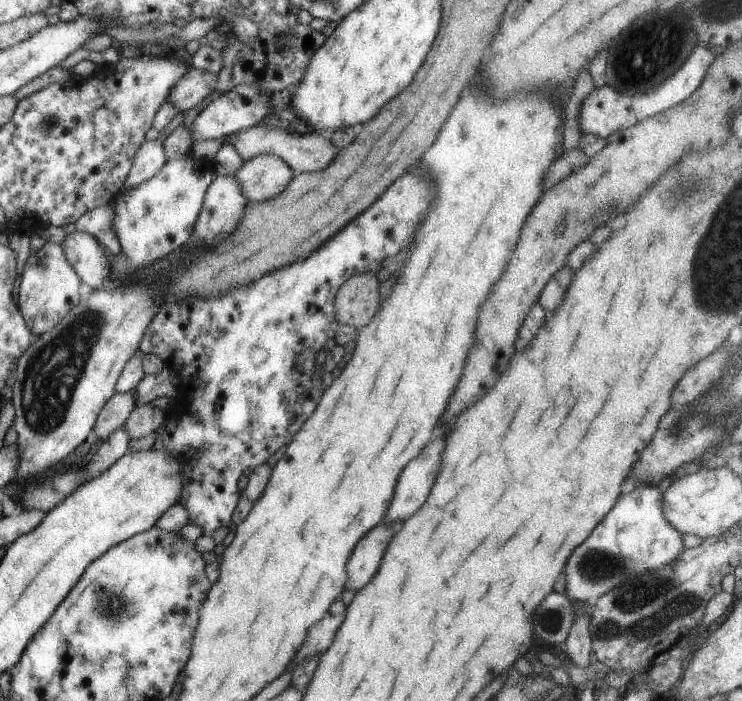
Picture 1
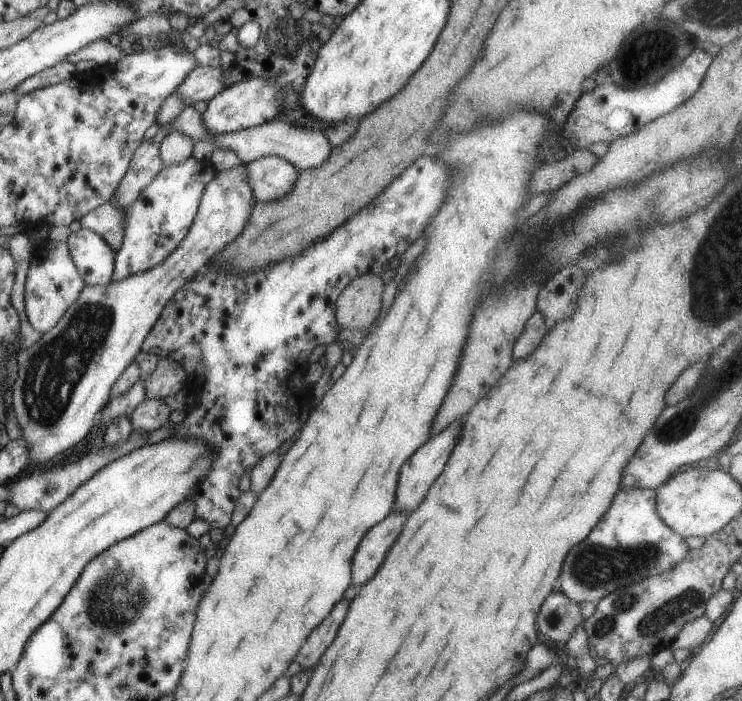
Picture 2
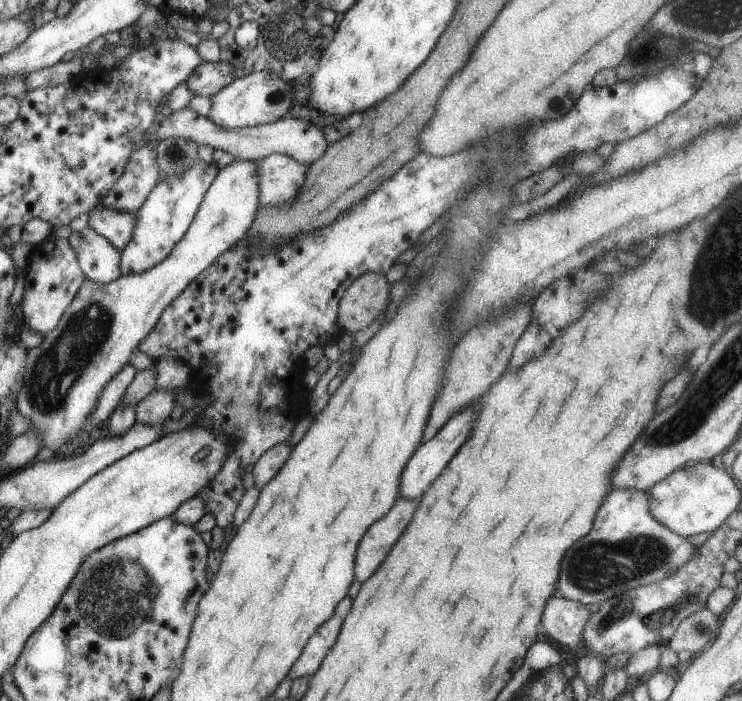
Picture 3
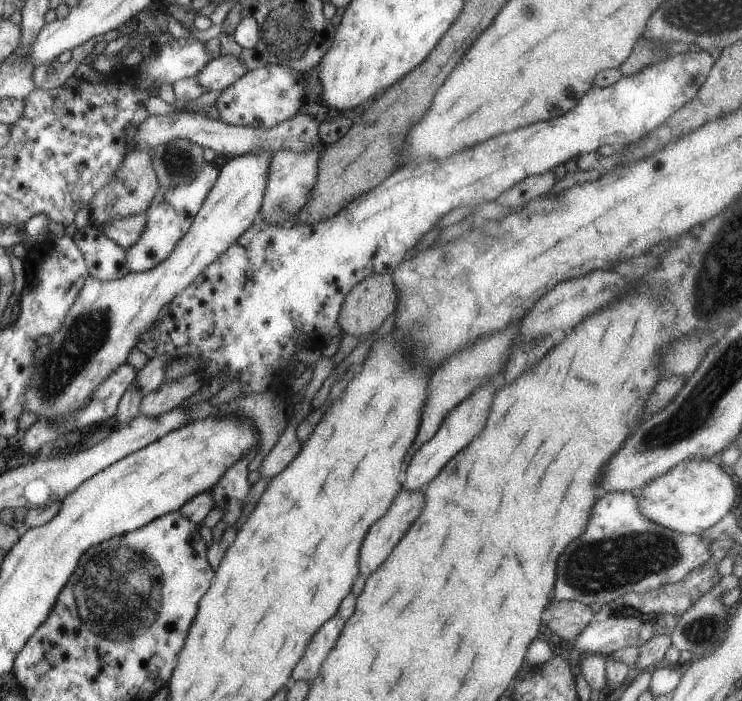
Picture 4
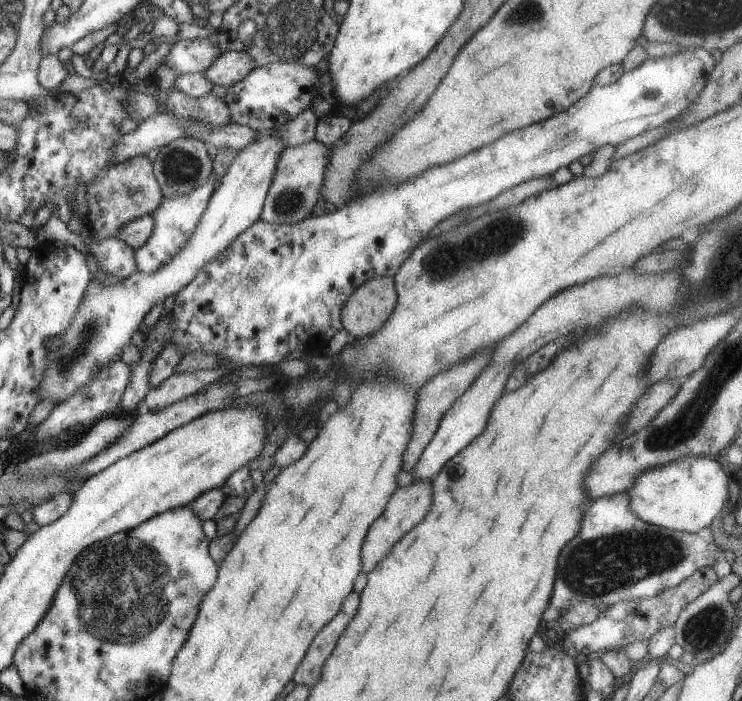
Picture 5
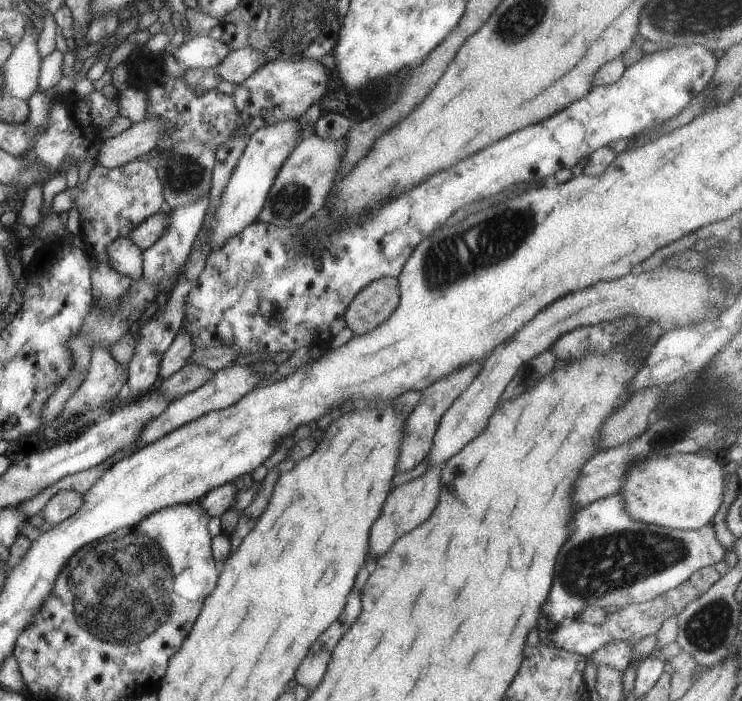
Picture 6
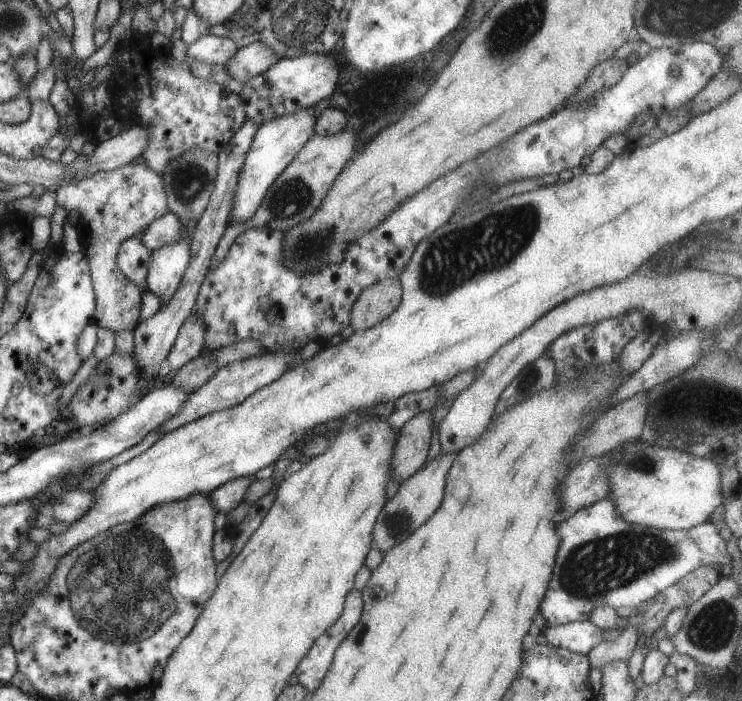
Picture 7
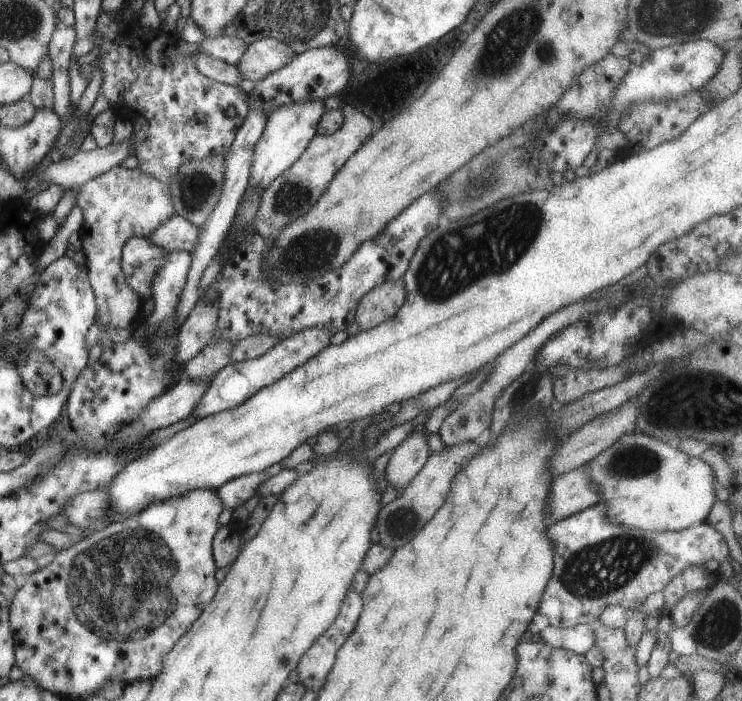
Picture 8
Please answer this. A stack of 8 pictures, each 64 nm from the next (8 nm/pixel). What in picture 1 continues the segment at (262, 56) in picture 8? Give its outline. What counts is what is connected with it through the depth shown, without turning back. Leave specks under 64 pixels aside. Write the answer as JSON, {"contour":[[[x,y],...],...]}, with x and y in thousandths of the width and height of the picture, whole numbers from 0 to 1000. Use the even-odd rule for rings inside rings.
{"contour":[[[256,94],[226,134],[224,144],[245,161],[260,154],[280,134],[291,128],[291,106]]]}

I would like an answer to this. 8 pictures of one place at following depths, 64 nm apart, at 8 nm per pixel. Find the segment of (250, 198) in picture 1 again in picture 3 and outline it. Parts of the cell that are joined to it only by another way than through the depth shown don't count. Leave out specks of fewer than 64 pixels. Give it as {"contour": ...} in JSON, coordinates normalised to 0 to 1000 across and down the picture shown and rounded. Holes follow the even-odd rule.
{"contour":[[[376,218],[345,227],[344,231],[348,291],[356,295],[377,295],[392,288],[410,261],[415,237]]]}

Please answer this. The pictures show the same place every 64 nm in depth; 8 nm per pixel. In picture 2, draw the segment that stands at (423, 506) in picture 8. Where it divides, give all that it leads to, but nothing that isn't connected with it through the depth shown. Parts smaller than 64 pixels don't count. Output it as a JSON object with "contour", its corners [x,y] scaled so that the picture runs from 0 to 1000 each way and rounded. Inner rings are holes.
{"contour":[[[524,730],[513,745],[492,759],[473,799],[473,833],[487,836],[505,819],[527,773],[532,773],[546,739],[549,733]]]}

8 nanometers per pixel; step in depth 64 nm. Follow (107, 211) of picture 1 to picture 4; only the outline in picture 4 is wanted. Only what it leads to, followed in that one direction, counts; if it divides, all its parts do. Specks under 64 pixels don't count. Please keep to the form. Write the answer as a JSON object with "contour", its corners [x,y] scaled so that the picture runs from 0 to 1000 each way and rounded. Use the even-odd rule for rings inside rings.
{"contour":[[[185,304],[179,308],[151,312],[136,324],[131,324],[147,342],[156,345],[163,354],[173,355],[187,342],[197,321],[197,305]]]}

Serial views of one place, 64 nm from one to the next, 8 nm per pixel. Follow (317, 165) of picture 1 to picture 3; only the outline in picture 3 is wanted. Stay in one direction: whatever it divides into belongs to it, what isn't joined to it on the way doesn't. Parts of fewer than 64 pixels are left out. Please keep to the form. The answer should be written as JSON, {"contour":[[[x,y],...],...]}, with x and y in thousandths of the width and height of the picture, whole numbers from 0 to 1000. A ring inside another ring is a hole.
{"contour":[[[251,151],[244,157],[222,164],[210,160],[204,177],[194,185],[191,194],[199,203],[205,200],[217,203],[230,195],[248,198],[249,203],[260,203],[263,208],[272,205],[274,208],[284,208],[287,214],[299,214],[311,220],[315,227],[344,230],[368,218],[385,220],[414,237],[429,227],[442,207],[433,183],[427,183],[408,170],[384,165],[356,178],[302,184],[292,180],[282,167],[268,165]]]}

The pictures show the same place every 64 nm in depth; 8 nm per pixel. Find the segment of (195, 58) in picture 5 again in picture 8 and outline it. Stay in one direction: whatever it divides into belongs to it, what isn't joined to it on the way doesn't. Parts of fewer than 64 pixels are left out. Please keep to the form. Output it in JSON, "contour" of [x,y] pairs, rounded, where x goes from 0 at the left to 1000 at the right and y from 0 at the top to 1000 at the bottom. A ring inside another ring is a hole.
{"contour":[[[287,51],[287,54],[274,54],[261,73],[265,77],[276,77],[284,83],[292,83],[298,88],[317,93],[317,88],[325,83],[334,63],[325,60],[325,54],[317,51]]]}

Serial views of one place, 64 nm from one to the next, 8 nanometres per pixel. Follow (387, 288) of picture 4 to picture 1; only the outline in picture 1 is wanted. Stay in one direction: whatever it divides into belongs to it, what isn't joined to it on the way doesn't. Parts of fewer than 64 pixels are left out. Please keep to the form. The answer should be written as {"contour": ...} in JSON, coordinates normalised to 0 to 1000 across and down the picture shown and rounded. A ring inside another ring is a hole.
{"contour":[[[499,388],[472,394],[450,425],[453,458],[480,469],[500,459],[500,451],[511,437],[511,404],[508,394]]]}

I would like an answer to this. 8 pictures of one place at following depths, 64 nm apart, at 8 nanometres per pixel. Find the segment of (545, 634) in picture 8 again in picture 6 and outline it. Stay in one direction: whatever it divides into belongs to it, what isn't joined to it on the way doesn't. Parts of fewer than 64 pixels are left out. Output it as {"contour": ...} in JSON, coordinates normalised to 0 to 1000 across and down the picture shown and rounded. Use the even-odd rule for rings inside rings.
{"contour":[[[950,807],[934,816],[915,836],[888,847],[879,856],[845,862],[832,867],[827,873],[815,876],[815,882],[809,890],[796,892],[775,884],[753,890],[743,902],[743,914],[747,914],[749,924],[782,934],[786,939],[794,939],[803,926],[807,926],[809,922],[815,922],[818,916],[840,913],[840,916],[848,916],[848,920],[857,919],[864,910],[883,906],[885,899],[888,899],[888,893],[902,879],[914,879],[929,859],[949,847],[969,825],[970,822],[961,807]]]}

